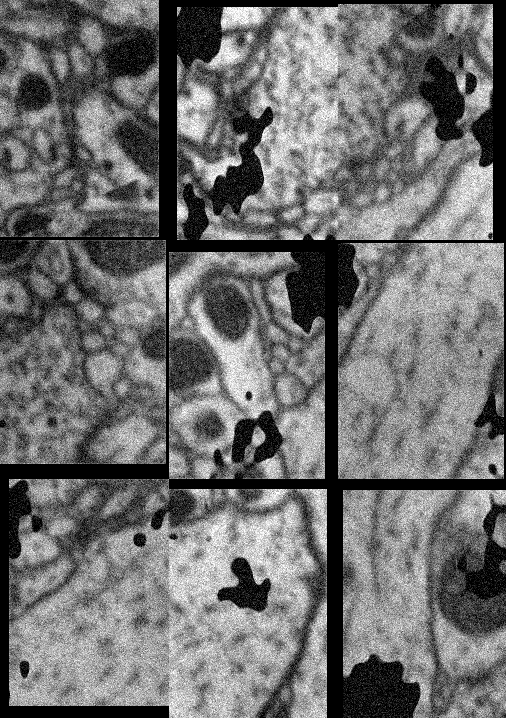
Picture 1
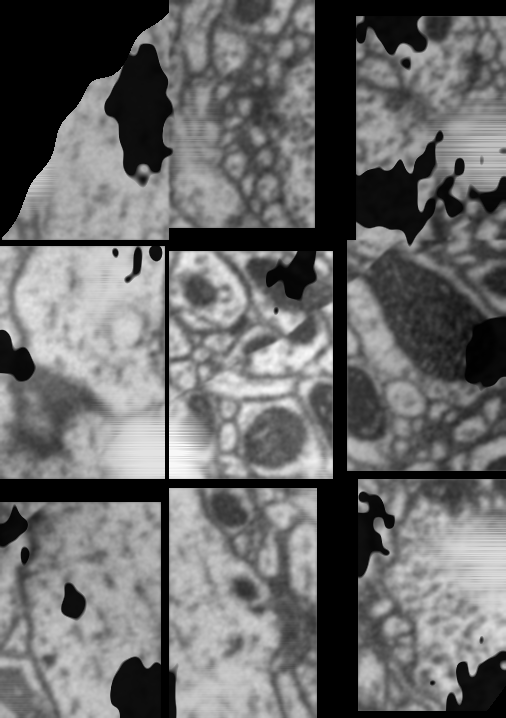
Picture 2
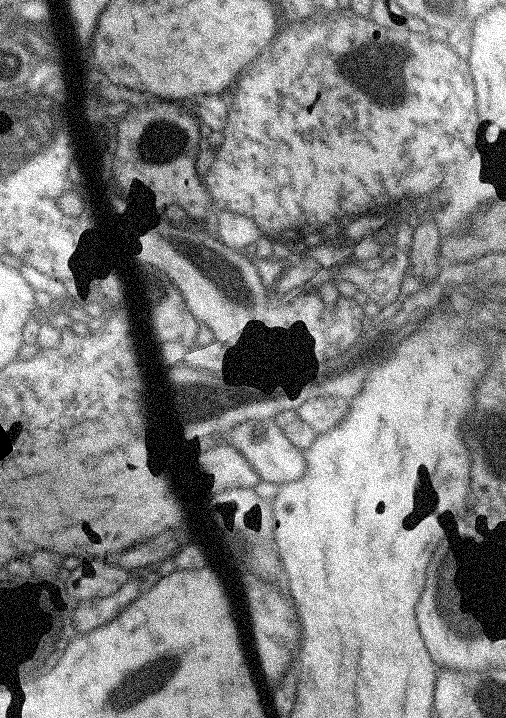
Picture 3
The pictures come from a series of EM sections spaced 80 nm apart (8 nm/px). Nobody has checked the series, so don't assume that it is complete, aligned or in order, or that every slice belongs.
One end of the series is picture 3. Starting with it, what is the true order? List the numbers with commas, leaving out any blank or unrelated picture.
3, 1, 2

